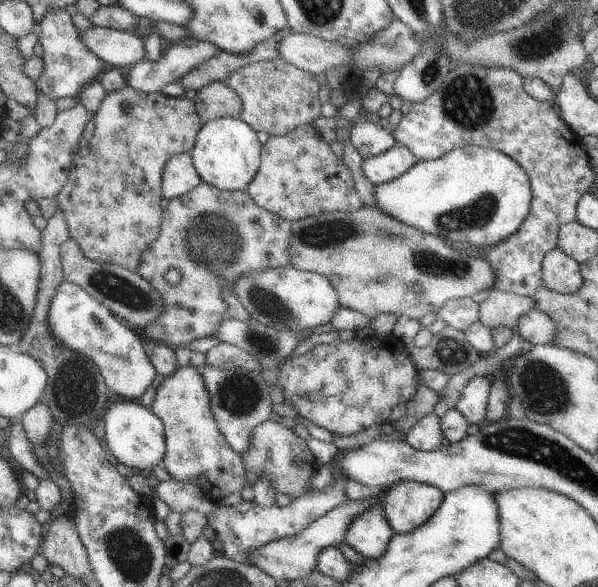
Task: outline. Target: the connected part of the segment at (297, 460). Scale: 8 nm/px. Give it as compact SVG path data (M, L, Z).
M267 419L251 430L249 442L249 448L240 453L245 466L245 486L248 485L253 490L257 480L261 476L267 476L276 494L285 494L292 499L311 489L311 476L320 466L305 439L297 436L294 429Z

